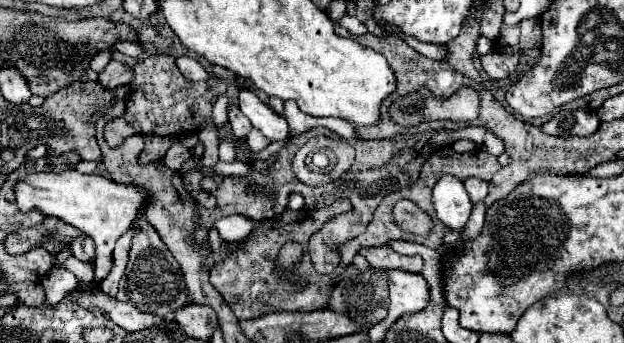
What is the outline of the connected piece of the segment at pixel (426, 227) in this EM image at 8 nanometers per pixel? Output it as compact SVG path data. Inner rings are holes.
M400 200L395 203L393 217L403 231L413 235L427 235L433 226L431 218L409 200Z

